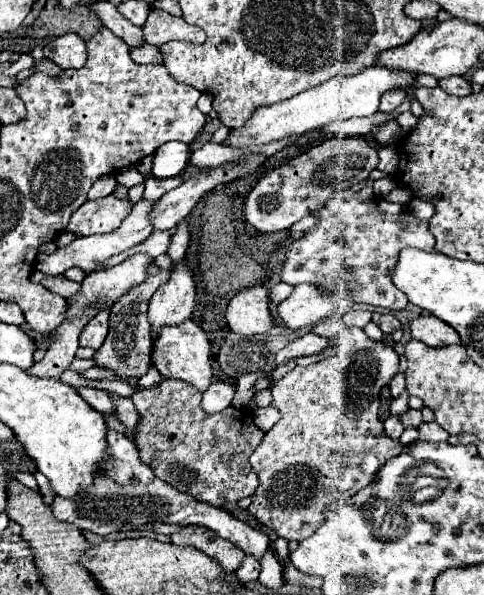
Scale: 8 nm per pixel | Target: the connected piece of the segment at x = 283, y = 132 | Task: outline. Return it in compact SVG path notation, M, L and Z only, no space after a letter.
M369 68L355 76L335 76L307 92L293 96L291 100L277 102L273 106L261 106L253 112L253 116L237 130L231 130L223 140L225 146L231 148L249 148L263 146L275 140L283 140L293 134L305 134L309 130L317 130L333 120L349 120L355 116L371 116L377 112L377 100L381 94L389 90L407 90L415 84L415 76L411 72L391 72L389 68Z

